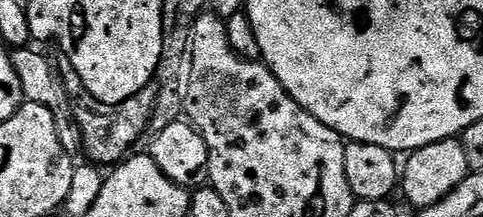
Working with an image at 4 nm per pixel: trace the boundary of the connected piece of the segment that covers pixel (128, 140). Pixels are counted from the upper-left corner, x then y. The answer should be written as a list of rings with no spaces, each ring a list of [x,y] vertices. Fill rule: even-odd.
[[[64,56],[62,59],[58,76],[64,82],[68,97],[72,100],[72,113],[76,116],[80,128],[83,152],[85,154],[88,152],[87,160],[100,167],[105,167],[104,165],[112,167],[125,160],[135,150],[132,148],[135,147],[136,140],[143,133],[145,135],[149,132],[151,115],[155,109],[157,86],[155,84],[146,86],[142,91],[138,91],[138,95],[126,99],[121,105],[107,105],[94,99],[94,95],[86,91],[86,83],[82,83],[82,78],[78,75],[78,71],[74,71],[68,57]]]

